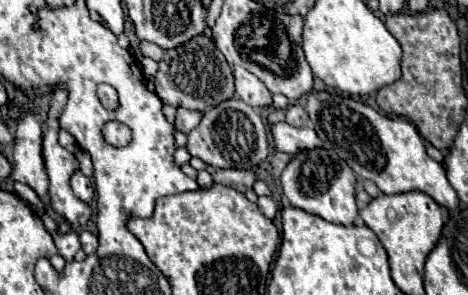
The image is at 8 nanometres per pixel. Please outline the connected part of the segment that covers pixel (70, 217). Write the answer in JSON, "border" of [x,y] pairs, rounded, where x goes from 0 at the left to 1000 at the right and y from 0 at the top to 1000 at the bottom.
{"border":[[[120,298],[111,312],[107,332],[107,373],[103,373],[103,400],[98,400],[98,427],[94,427],[94,454],[90,454],[90,536],[94,536],[94,569],[98,569],[98,597],[103,597],[103,671],[107,671],[107,698],[115,705],[115,719],[124,719],[128,732],[137,732],[150,759],[167,759],[167,766],[184,766],[197,725],[197,705],[188,692],[175,692],[175,678],[167,678],[150,637],[150,603],[154,590],[169,573],[167,546],[154,515],[145,515],[141,502],[132,502],[124,488],[124,400],[137,373],[145,332],[145,305],[141,298]]]}

